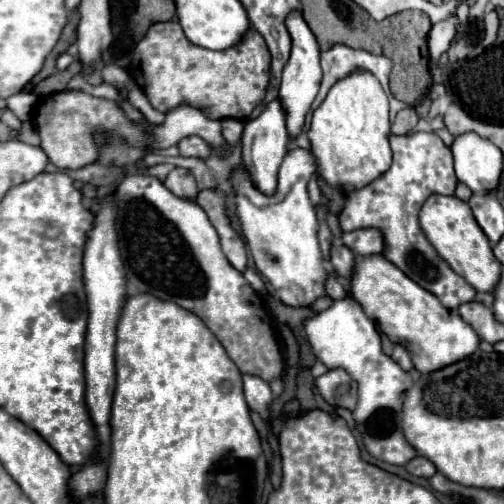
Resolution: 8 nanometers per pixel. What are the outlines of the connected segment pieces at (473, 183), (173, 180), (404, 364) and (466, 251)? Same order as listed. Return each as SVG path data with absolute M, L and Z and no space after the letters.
M468 131L464 135L454 137L450 149L454 155L454 169L460 183L466 183L474 193L488 193L498 185L502 173L502 151L490 139L484 139L474 131Z
M174 167L164 185L180 199L188 199L188 201L196 201L196 195L198 195L198 189L196 189L196 179L194 175L188 171L188 169L182 169L182 167Z
M396 345L394 347L394 353L392 353L392 359L404 369L404 371L410 371L414 365L412 365L412 359L410 359L410 353L402 347L402 345Z
M430 195L420 211L420 225L428 237L428 241L434 245L438 255L458 273L464 277L476 291L492 293L500 281L500 261L494 257L492 247L484 231L480 231L480 225L476 223L472 209L466 201L460 201L458 197L446 197L446 195Z

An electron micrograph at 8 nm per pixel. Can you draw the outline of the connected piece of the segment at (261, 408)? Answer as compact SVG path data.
M244 375L244 395L246 395L246 401L248 401L250 409L256 411L264 421L268 421L270 405L274 401L270 385L266 381L262 381L260 377Z

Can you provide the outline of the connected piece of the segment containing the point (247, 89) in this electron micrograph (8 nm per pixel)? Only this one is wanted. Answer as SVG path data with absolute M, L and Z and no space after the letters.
M176 19L154 23L136 45L130 75L146 93L156 111L168 113L186 103L204 111L212 119L248 119L264 99L270 81L270 51L258 31L248 31L240 45L226 51L200 49L190 43Z

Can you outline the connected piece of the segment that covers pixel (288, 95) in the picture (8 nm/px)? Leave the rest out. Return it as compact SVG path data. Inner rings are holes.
M294 11L288 15L286 19L286 27L290 31L292 37L292 53L290 59L282 71L282 85L280 85L280 103L286 115L286 127L288 127L288 135L290 135L290 143L294 143L294 139L300 135L302 127L304 127L304 119L306 113L310 111L310 105L320 89L320 81L322 81L322 67L320 67L320 49L316 43L316 37L312 35L310 27L306 25L306 21L302 19L300 11Z

